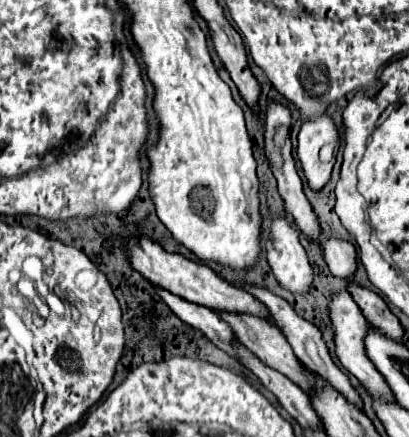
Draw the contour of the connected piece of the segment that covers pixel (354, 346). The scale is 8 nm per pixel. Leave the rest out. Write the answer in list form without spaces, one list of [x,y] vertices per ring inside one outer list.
[[[335,290],[329,298],[329,318],[333,324],[333,340],[335,340],[335,358],[341,364],[343,370],[347,370],[349,374],[353,374],[367,390],[371,390],[373,394],[379,394],[383,398],[393,398],[387,382],[383,380],[383,376],[375,370],[375,366],[369,362],[369,358],[365,356],[365,348],[363,348],[363,338],[367,334],[367,320],[363,316],[363,312],[359,310],[359,306],[355,304],[355,300],[351,298],[349,290]]]

